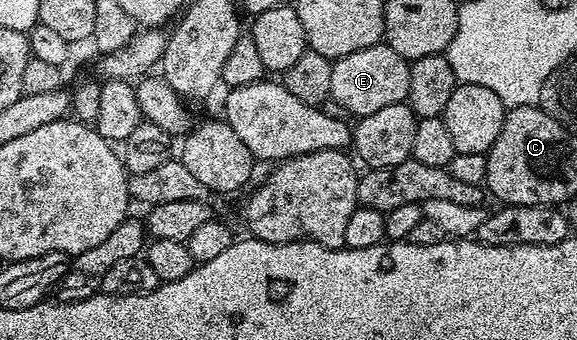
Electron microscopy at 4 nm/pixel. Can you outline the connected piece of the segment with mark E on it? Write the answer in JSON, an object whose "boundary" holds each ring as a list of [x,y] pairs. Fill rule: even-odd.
{"boundary":[[[383,42],[366,50],[354,50],[354,54],[346,54],[333,63],[330,99],[352,118],[374,114],[374,110],[382,110],[382,106],[405,103],[410,90],[408,65],[409,61],[402,59],[391,46]]]}

